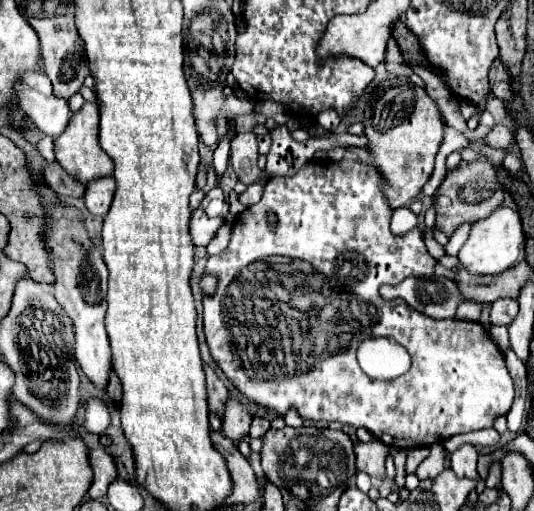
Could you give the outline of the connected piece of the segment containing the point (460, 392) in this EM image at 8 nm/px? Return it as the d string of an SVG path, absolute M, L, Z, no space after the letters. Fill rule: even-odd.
M354 159L310 161L292 177L270 177L266 181L260 203L242 211L234 221L232 239L226 251L208 257L204 273L214 275L218 279L218 285L214 295L202 297L204 333L218 367L250 401L268 407L278 415L286 415L288 409L296 409L300 417L308 421L338 421L344 425L364 427L384 445L410 451L416 447L440 443L442 439L450 439L458 433L492 427L500 415L508 415L514 399L514 385L504 363L504 353L480 323L462 319L436 321L406 305L404 299L386 301L380 297L378 289L384 283L398 285L412 275L434 275L436 267L436 259L428 253L420 229L412 229L406 235L394 235L390 231L394 209L388 205L384 187L386 179L378 169ZM266 211L274 211L278 215L278 231L268 227ZM288 261L312 265L312 269L316 269L316 273L324 277L324 289L328 289L324 297L340 305L340 321L344 321L344 341L340 341L340 345L344 345L344 349L336 349L332 357L316 361L316 365L312 365L308 373L300 373L300 377L272 377L272 381L256 381L256 377L244 377L244 369L240 369L240 357L232 353L232 329L228 329L228 321L224 321L224 301L228 301L228 285L236 281L236 273L240 273L240 277L258 277L260 271L284 269ZM356 333L380 333L382 337L390 337L404 345L412 357L410 371L390 381L368 377L356 361Z

